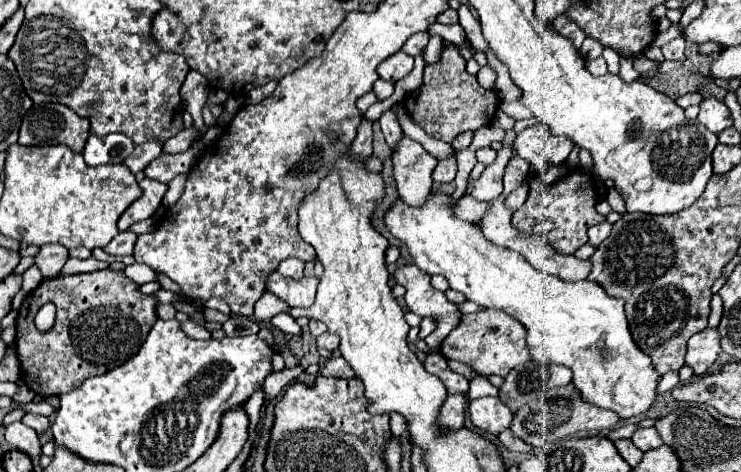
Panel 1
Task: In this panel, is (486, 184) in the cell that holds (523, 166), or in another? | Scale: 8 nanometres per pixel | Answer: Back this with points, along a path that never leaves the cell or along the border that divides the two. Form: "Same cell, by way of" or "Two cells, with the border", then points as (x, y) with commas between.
Two cells, with the border (502, 194), (504, 189), (504, 172), (506, 166), (509, 164), (509, 161), (511, 160), (511, 157), (513, 156), (513, 149)

